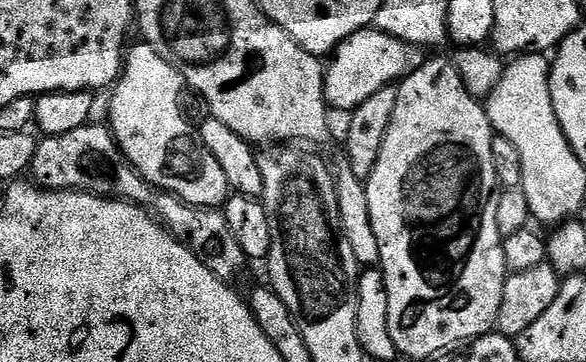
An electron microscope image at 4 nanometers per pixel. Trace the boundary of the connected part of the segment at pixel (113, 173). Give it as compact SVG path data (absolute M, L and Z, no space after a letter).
M87 125L72 129L72 133L45 136L32 157L29 174L37 186L45 187L47 191L86 191L90 195L101 195L103 199L121 199L146 208L175 241L184 243L204 266L221 279L233 280L233 275L240 274L248 266L244 249L240 249L232 229L228 229L225 210L194 207L153 187L124 157L109 126Z

